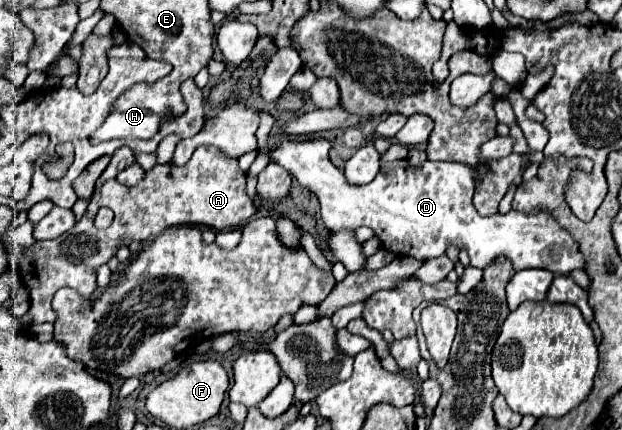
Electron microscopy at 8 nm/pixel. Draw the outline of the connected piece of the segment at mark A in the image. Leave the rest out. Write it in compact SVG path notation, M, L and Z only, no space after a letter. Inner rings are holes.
M206 145L198 147L182 167L172 163L156 165L136 187L124 187L116 179L106 181L90 201L84 217L74 225L74 235L66 239L36 241L26 249L26 253L18 255L18 271L24 277L24 285L30 289L28 315L32 317L32 325L56 321L50 301L60 287L72 287L84 299L92 299L98 289L98 267L108 263L120 247L130 245L132 241L150 241L174 225L198 225L214 231L230 231L240 223L246 223L256 213L256 207L244 187L246 175L238 169L238 163ZM100 207L110 207L116 215L114 223L104 231L94 229L94 217Z

